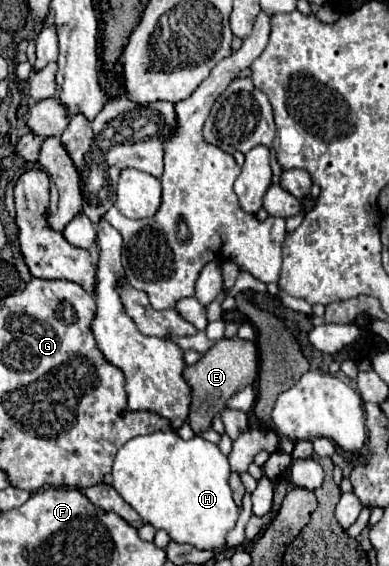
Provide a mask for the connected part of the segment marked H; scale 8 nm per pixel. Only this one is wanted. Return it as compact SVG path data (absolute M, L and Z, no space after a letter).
M156 431L150 435L130 439L114 459L114 483L112 487L122 495L122 499L132 505L132 509L154 529L164 529L172 541L182 545L192 545L194 549L218 549L226 545L226 533L236 525L238 507L232 499L228 487L228 477L232 469L228 459L220 453L218 445L208 443L200 435L184 441L172 431Z

